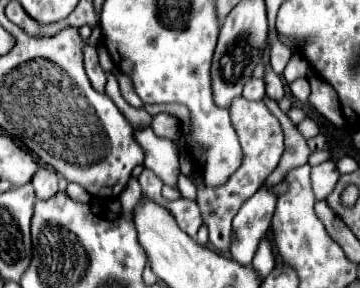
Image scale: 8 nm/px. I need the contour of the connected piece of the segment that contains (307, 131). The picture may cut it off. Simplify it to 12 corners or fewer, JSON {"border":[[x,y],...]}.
{"border":[[311,118],[301,120],[297,130],[303,138],[313,138],[319,134]]}

